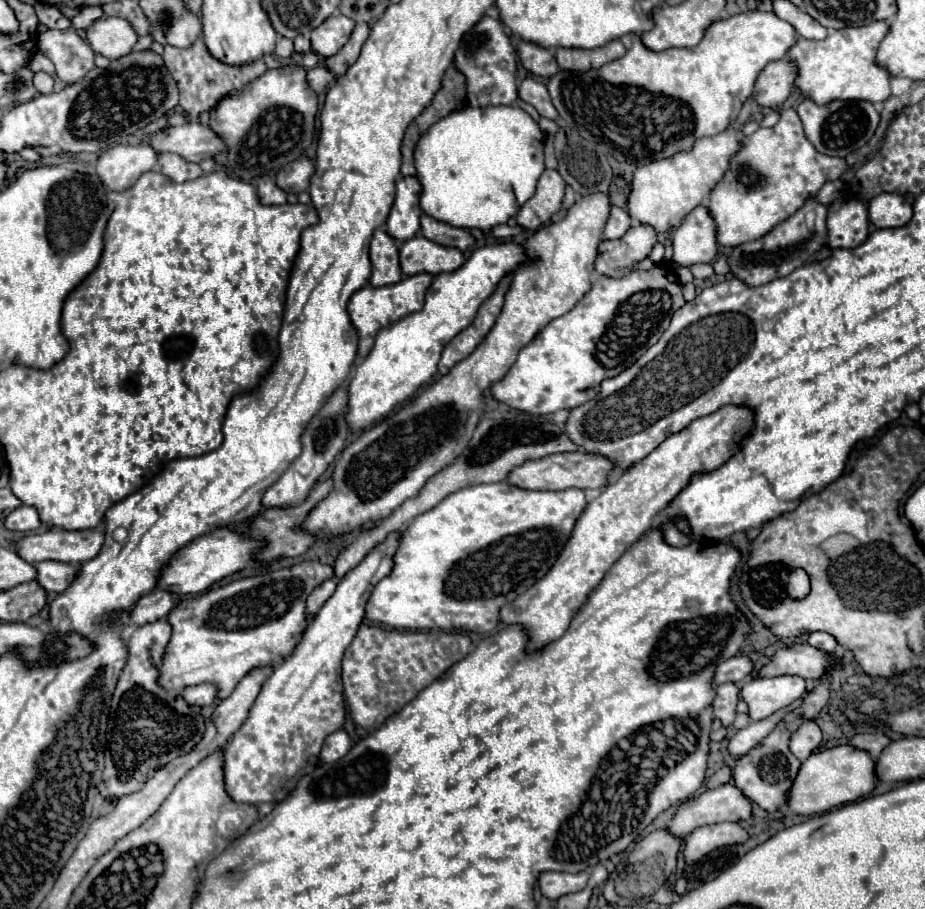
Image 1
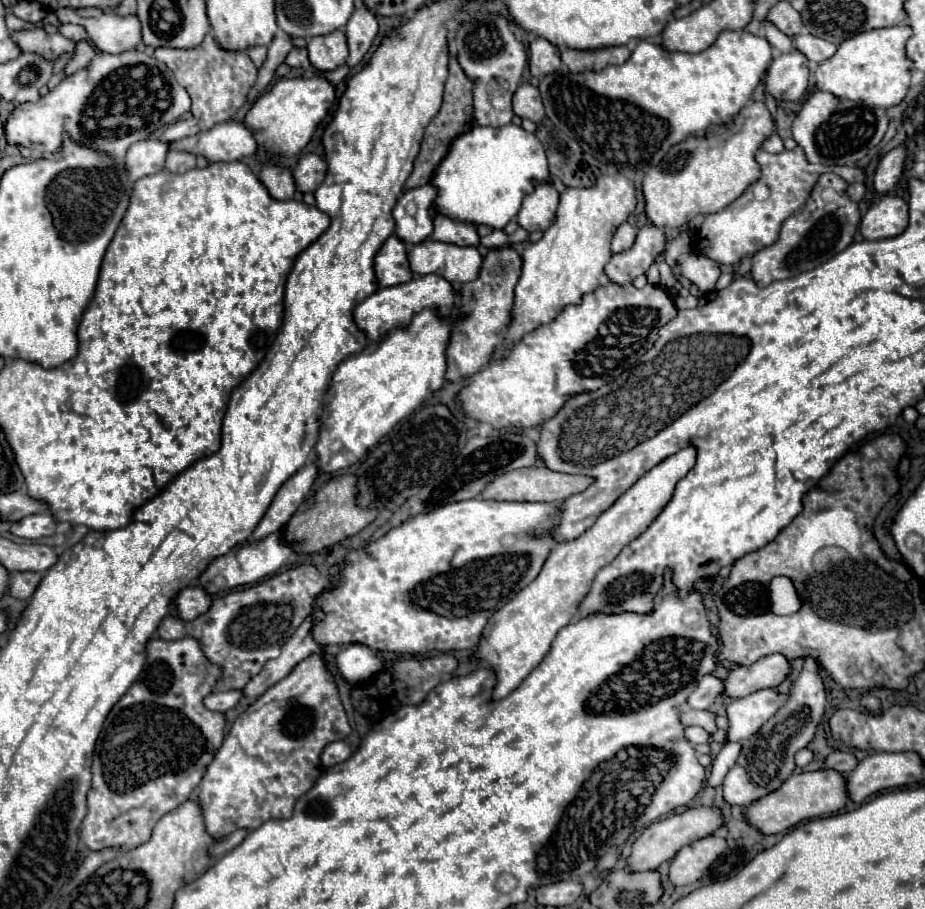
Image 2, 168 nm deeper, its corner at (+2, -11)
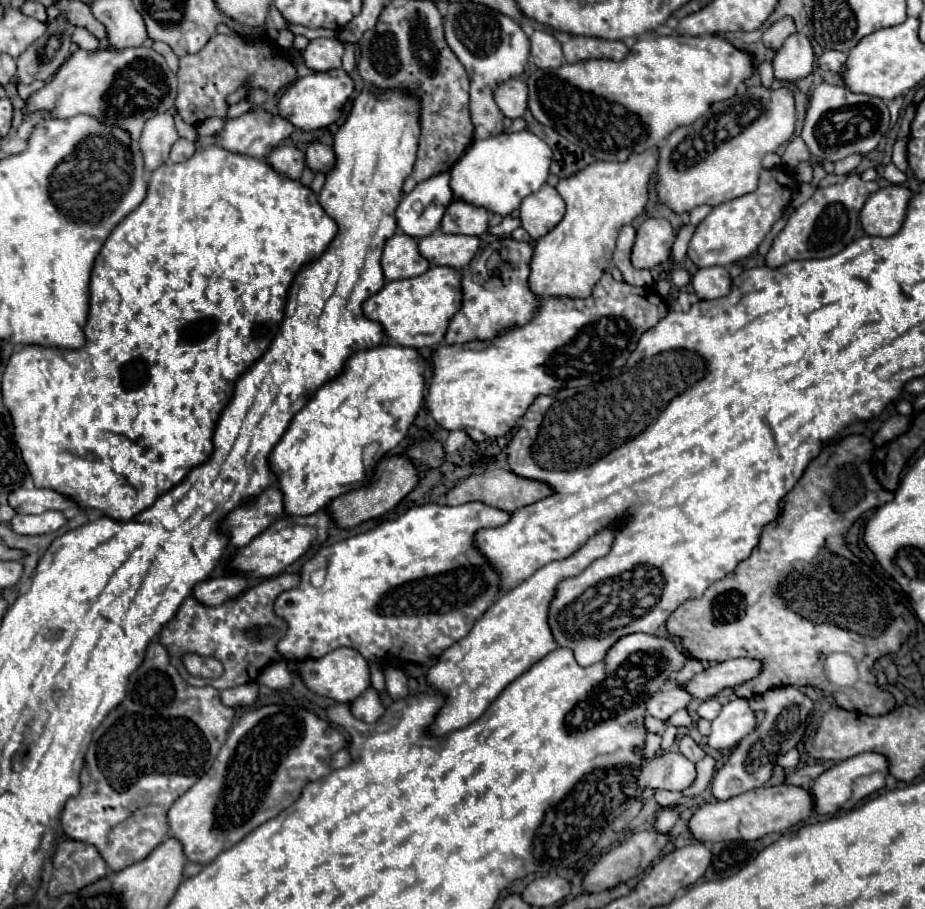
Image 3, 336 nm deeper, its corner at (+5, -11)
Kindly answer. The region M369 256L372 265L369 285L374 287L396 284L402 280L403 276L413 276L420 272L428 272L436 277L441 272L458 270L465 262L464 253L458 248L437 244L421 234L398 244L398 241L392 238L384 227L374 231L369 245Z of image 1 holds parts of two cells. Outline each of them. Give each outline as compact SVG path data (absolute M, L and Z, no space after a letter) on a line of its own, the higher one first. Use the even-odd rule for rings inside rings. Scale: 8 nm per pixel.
M381 227L374 231L369 256L372 265L369 285L388 286L402 280L404 275L399 260L399 244L387 233L386 228Z
M417 235L399 244L399 260L404 276L413 276L420 272L428 272L435 277L441 272L454 272L465 262L464 253L453 246L443 246L428 240L424 235Z

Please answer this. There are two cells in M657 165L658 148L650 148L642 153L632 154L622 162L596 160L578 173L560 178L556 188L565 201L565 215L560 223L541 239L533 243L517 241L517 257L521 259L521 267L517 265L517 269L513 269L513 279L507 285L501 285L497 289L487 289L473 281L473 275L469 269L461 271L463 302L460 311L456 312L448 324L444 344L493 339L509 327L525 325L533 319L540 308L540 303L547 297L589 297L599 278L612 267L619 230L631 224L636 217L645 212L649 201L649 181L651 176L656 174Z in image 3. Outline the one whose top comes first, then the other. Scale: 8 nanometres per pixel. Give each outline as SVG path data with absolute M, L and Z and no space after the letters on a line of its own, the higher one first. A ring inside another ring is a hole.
M650 148L642 153L632 154L622 162L596 160L578 173L560 178L556 188L565 201L565 215L553 230L533 242L534 253L528 283L535 295L542 299L553 296L587 298L591 295L599 278L612 267L619 230L645 212L649 201L649 181L656 174L657 165L658 148Z
M517 241L517 257L521 259L521 267L517 265L517 269L513 269L513 279L507 285L501 285L497 289L487 289L475 283L469 269L461 271L463 302L460 311L456 312L448 324L444 344L468 343L475 339L493 339L505 329L525 325L533 319L543 300L531 291L528 283L533 253L534 244L532 242Z

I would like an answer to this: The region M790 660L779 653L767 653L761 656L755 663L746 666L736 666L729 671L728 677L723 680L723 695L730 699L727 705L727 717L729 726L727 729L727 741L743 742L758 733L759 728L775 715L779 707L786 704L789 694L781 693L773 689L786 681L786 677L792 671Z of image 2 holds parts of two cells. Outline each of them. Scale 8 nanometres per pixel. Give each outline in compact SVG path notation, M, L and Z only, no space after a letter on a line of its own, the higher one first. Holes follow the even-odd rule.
M767 653L747 667L736 666L723 680L723 695L730 700L739 699L761 689L778 687L792 671L790 662L779 653Z
M761 689L746 697L732 699L727 705L729 726L727 741L743 742L758 733L759 728L786 704L789 694L776 689Z

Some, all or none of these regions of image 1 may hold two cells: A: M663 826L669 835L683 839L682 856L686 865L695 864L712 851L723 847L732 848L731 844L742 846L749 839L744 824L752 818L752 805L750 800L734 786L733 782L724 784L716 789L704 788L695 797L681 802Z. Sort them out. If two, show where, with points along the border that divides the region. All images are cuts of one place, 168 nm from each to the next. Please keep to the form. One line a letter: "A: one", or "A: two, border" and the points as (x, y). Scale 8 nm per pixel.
A: two, border (741, 823), (733, 821), (709, 823), (697, 827), (683, 839)

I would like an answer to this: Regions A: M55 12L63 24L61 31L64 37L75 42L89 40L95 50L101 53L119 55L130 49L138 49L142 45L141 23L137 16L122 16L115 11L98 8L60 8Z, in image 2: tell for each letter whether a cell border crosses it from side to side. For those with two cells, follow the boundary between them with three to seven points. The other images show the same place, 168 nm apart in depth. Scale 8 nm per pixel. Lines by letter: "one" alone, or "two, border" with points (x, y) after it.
A: two, border (63, 24), (79, 24), (85, 30), (88, 39)

